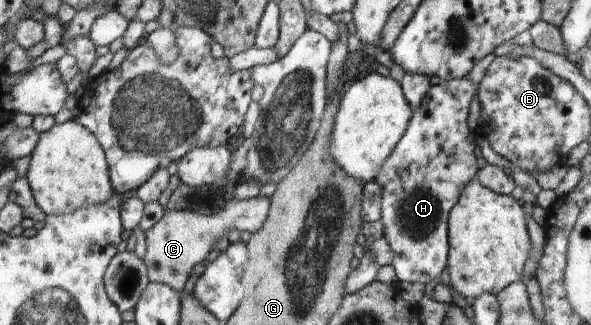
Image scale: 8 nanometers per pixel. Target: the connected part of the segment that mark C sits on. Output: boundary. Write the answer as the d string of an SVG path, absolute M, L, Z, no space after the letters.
M257 196L243 201L232 197L222 211L208 218L202 214L194 214L194 211L191 210L166 211L162 218L145 232L147 249L143 261L149 282L167 284L170 288L176 289L176 292L181 292L194 264L204 262L204 258L208 256L208 252L212 250L214 242L220 236L224 236L232 228L236 228L239 232L260 231L267 220L270 208L269 198Z

